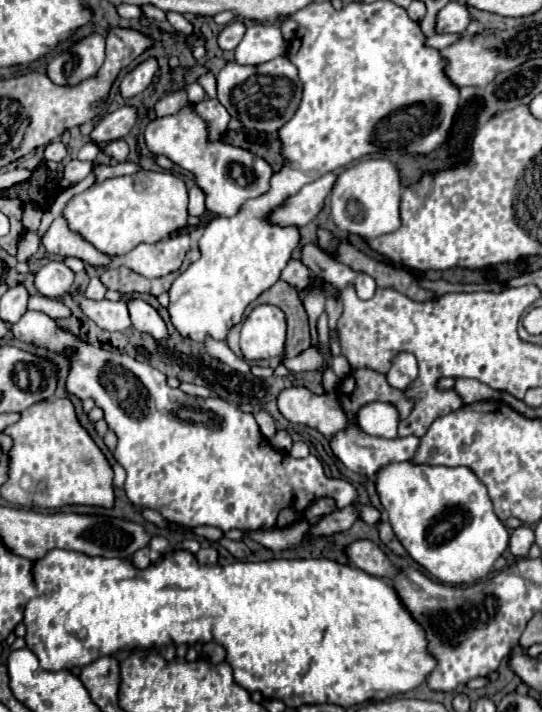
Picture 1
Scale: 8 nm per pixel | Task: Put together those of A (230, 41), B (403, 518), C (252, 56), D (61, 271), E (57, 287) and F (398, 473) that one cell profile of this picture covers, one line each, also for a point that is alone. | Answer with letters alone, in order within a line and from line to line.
A
B F
C
D E

